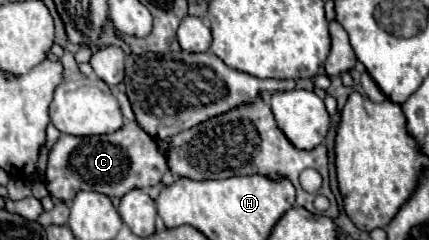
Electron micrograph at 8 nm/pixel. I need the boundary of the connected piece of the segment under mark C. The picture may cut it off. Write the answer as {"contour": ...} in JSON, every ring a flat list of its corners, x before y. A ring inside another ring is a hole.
{"contour":[[132,120,126,122,118,132,104,136,60,136,50,150,44,178,52,198,58,198,60,202,72,202,80,190,100,192,108,198,122,198,134,188,146,190,156,186,166,170,166,154,160,148,160,142,148,136]]}

